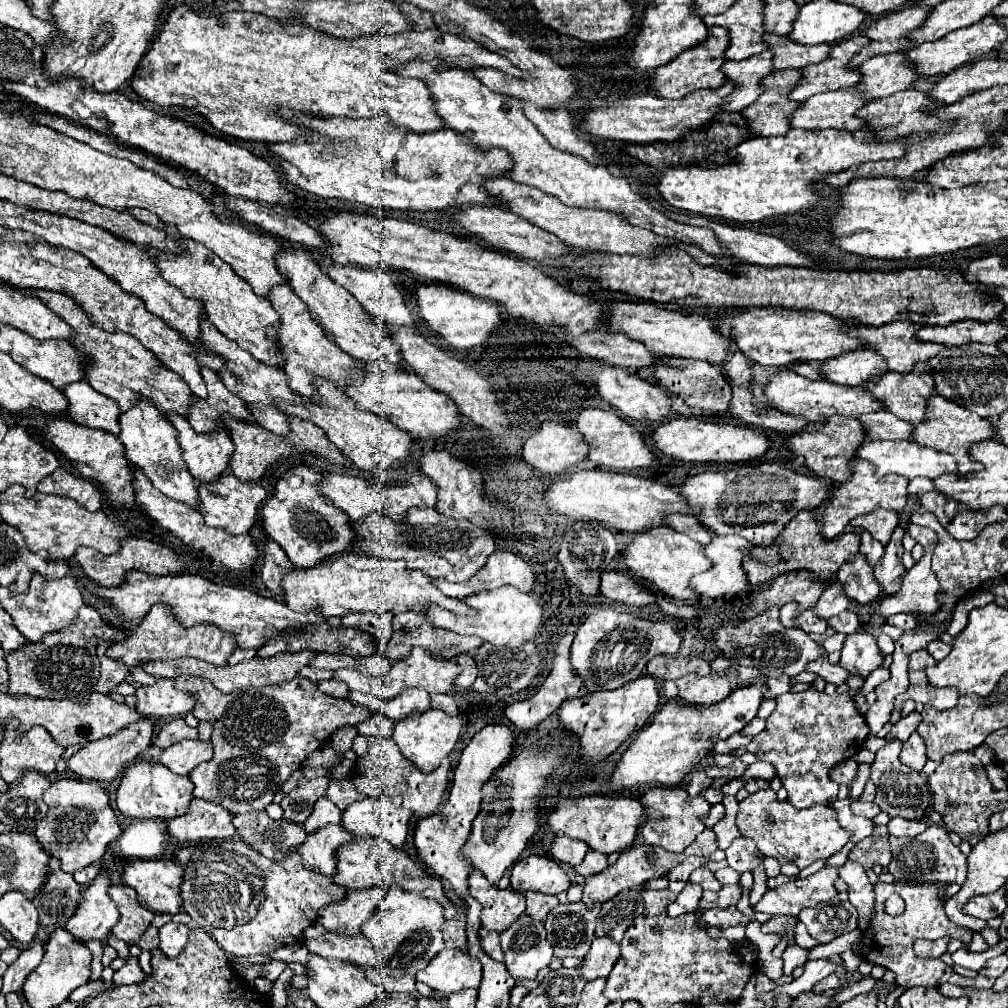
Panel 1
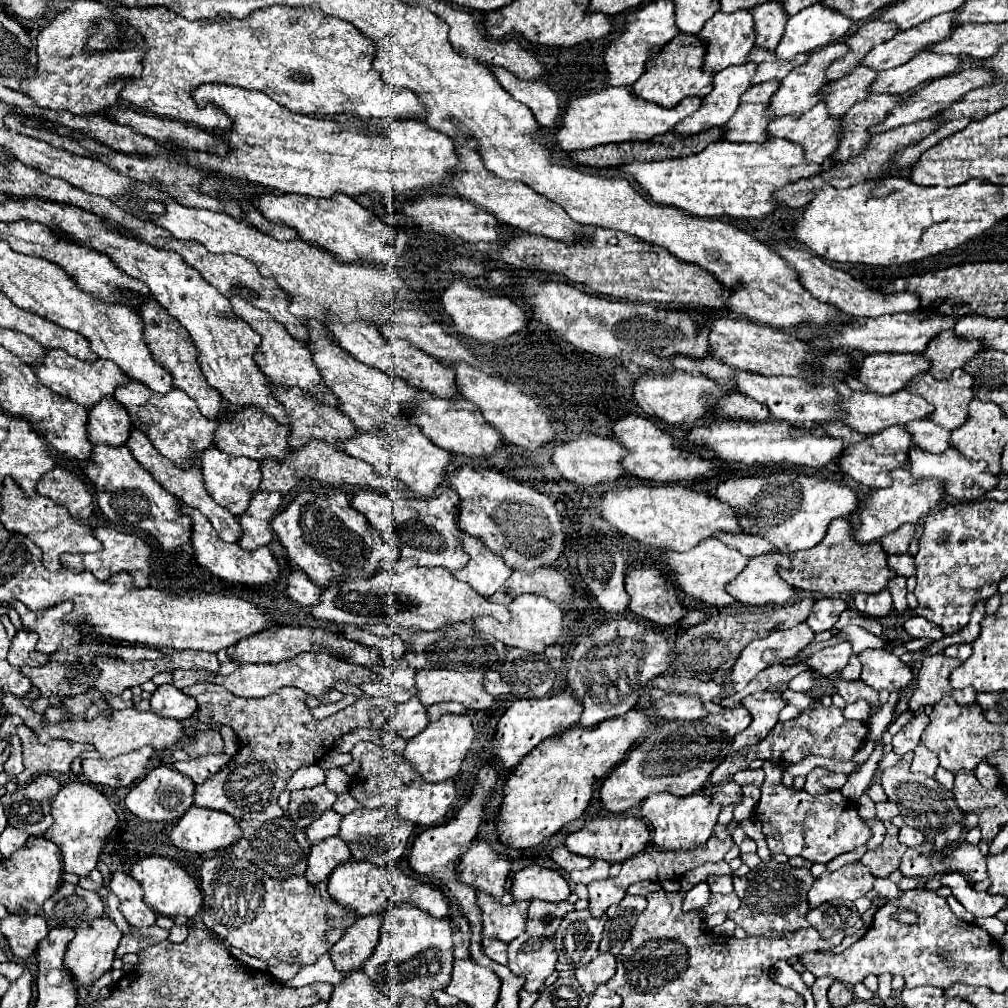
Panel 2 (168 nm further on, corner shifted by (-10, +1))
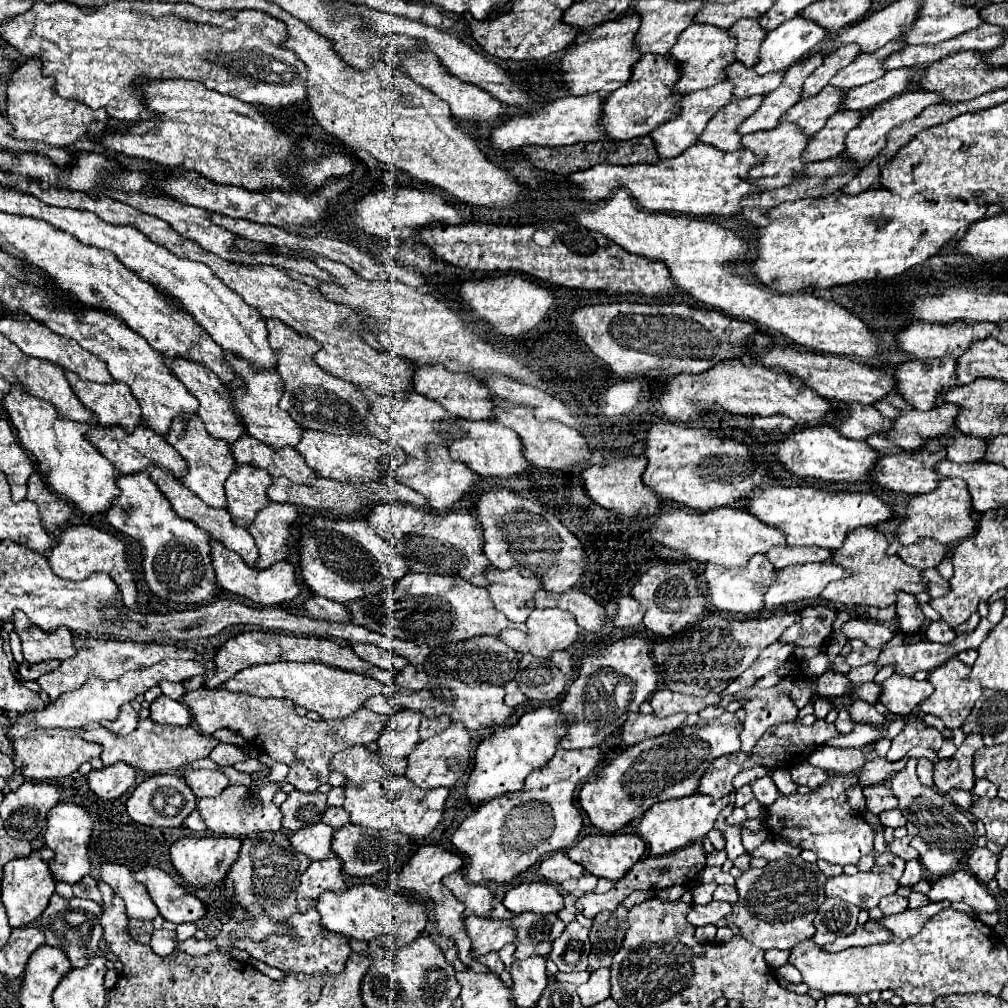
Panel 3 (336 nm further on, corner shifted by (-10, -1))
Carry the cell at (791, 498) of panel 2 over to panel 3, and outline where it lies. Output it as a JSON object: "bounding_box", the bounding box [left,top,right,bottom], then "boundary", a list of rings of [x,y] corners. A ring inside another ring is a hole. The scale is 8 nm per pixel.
{"bounding_box":[748,486,892,550],"boundary":[[[772,486],[756,490],[748,498],[748,512],[764,524],[778,528],[786,536],[788,546],[822,546],[836,550],[842,546],[846,534],[860,526],[876,526],[892,518],[892,510],[874,494],[866,492],[824,492],[812,486]]]}

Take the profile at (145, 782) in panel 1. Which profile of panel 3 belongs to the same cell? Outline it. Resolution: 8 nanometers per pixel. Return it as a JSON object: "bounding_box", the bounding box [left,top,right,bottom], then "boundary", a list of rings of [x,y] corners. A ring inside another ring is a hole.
{"bounding_box":[126,774,196,828],"boundary":[[[156,774],[146,778],[128,798],[126,810],[134,822],[156,826],[156,828],[174,828],[180,826],[186,816],[196,808],[196,796],[190,786],[176,774]]]}

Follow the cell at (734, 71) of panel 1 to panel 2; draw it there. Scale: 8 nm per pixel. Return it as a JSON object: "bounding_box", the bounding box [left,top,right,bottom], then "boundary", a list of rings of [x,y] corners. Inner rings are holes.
{"bounding_box":[674,62,754,138],"boundary":[[[748,62],[716,72],[712,78],[712,92],[702,100],[702,106],[692,116],[678,122],[674,132],[686,138],[714,126],[724,126],[738,108],[740,96],[750,88],[750,78],[754,76],[754,70],[754,64]]]}

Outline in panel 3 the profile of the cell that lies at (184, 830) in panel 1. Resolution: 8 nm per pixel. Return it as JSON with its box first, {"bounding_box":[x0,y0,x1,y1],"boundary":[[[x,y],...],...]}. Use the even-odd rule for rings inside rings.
{"bounding_box":[170,836,240,886],"boundary":[[[190,836],[190,838],[182,838],[176,840],[170,846],[170,858],[174,868],[178,870],[178,874],[192,886],[218,886],[228,870],[230,864],[238,858],[240,852],[240,840],[238,838],[230,838],[230,836]]]}

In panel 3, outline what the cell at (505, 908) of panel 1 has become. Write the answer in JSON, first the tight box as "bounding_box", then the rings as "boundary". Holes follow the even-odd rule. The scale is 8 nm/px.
{"bounding_box":[466,918,516,956],"boundary":[[[466,918],[466,932],[472,938],[474,956],[482,956],[486,952],[498,952],[504,944],[516,940],[512,920],[496,920],[496,918]]]}

